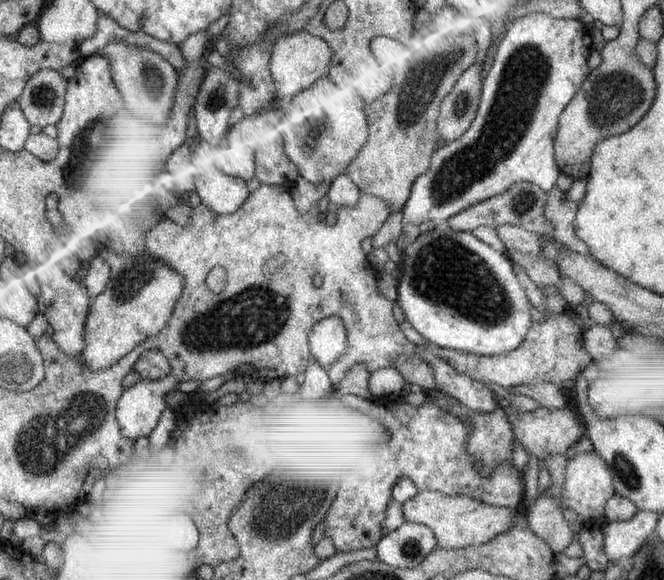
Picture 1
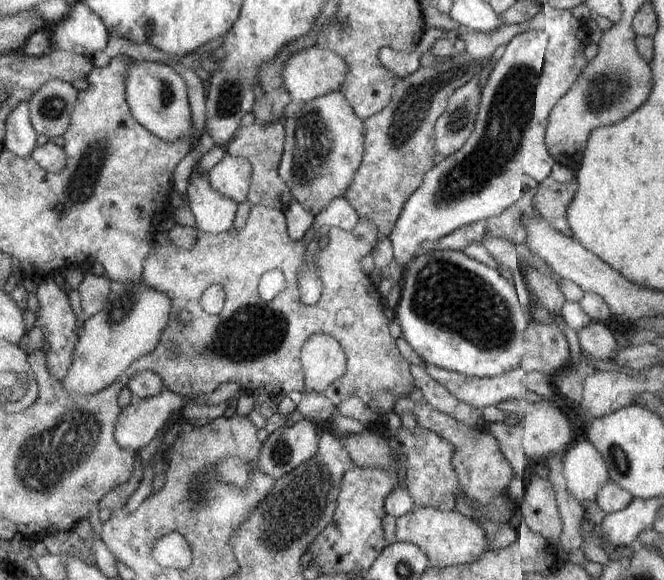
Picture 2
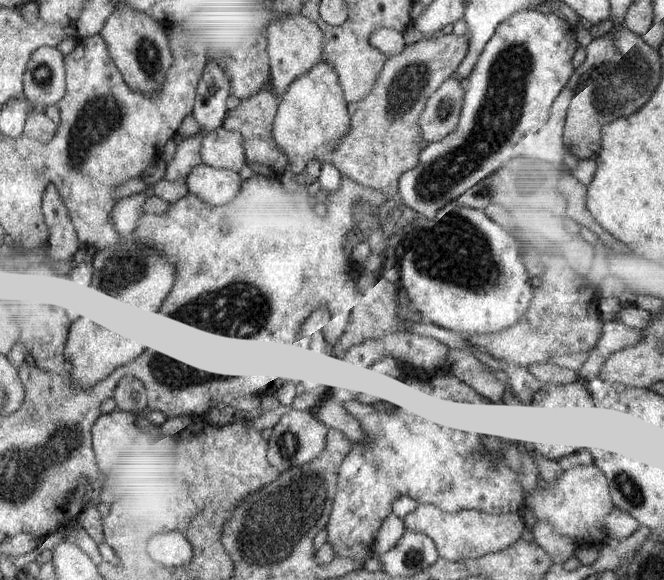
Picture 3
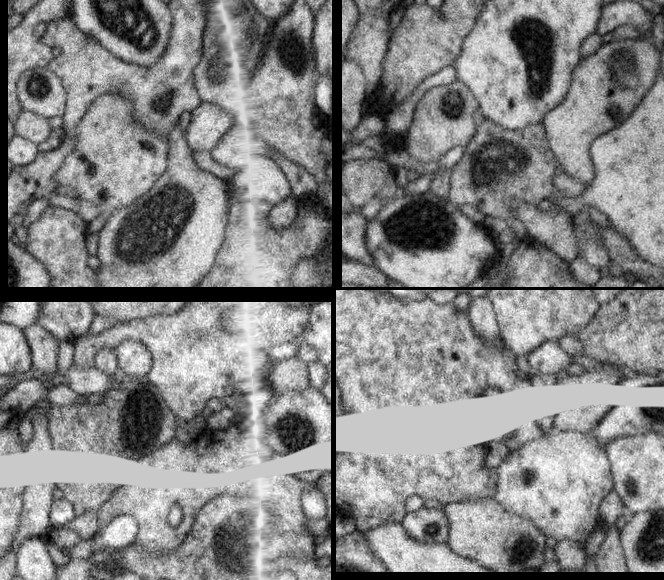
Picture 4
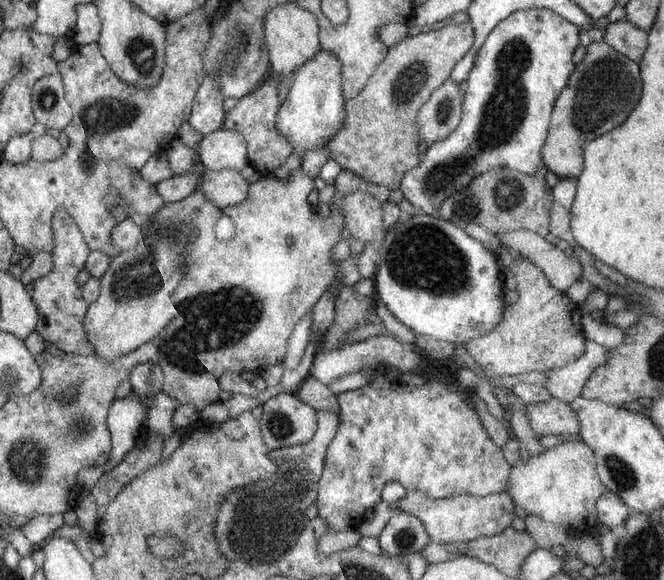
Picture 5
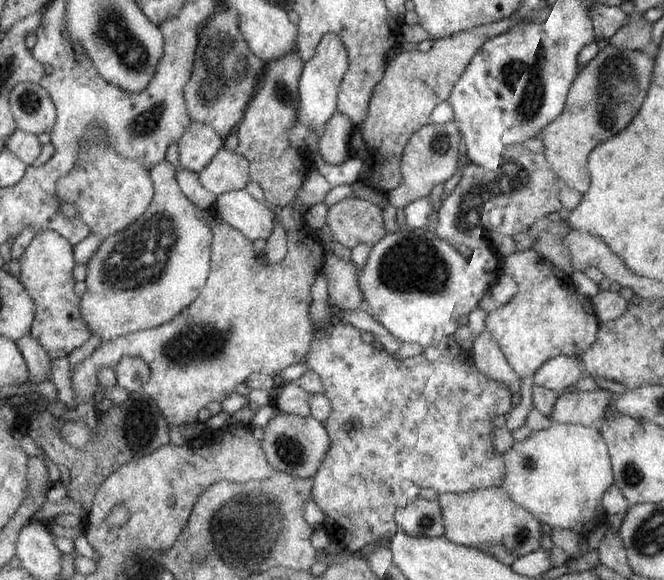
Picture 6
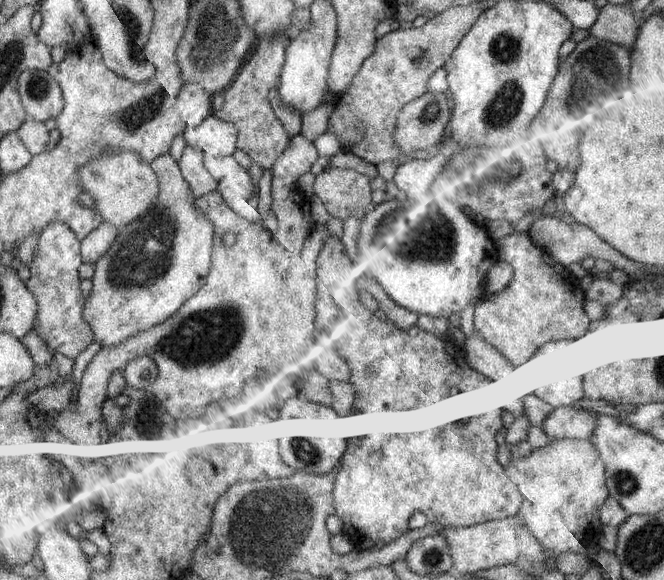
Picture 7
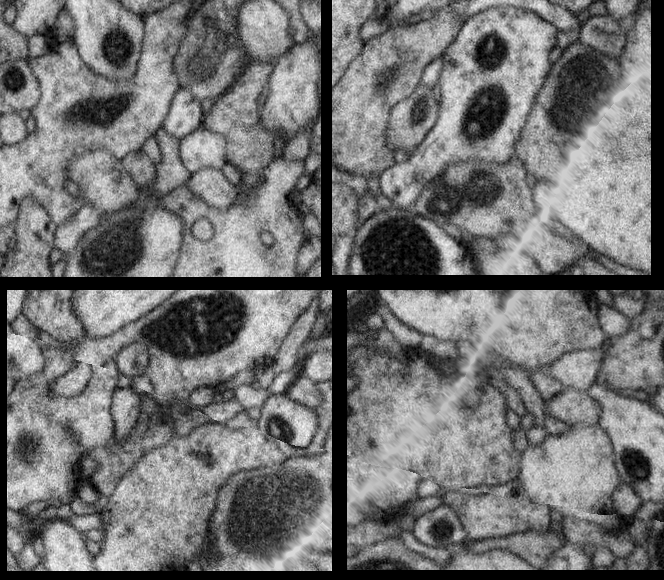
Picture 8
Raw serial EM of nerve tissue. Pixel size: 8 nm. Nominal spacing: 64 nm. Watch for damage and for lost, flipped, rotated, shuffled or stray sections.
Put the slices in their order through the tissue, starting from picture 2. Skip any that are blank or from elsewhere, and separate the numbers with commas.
2, 1, 3, 5, 8, 7, 6, 4

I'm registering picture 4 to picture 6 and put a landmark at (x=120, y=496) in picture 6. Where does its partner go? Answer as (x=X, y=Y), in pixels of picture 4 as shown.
(x=124, y=513)

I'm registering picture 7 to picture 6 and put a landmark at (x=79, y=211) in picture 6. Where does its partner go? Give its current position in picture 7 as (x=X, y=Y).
(x=84, y=202)

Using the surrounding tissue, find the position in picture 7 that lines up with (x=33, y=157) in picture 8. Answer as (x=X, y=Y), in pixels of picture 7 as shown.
(x=60, y=170)

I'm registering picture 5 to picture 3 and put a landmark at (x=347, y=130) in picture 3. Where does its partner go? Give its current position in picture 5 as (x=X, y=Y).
(x=348, y=129)

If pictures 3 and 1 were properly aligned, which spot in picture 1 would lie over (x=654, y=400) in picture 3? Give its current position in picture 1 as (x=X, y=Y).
(x=645, y=424)

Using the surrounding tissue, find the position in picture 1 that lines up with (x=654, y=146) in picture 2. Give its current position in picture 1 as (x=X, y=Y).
(x=660, y=155)

